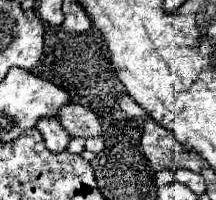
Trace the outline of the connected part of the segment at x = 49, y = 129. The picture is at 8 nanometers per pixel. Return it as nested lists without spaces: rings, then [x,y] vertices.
[[[42,117],[42,121],[36,123],[36,129],[40,129],[44,143],[52,153],[60,153],[66,149],[70,135],[62,129],[62,125],[54,117]]]

